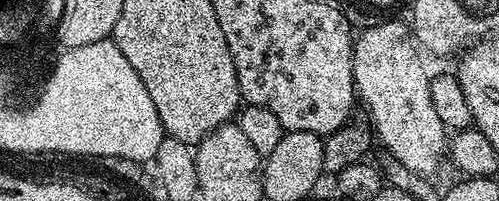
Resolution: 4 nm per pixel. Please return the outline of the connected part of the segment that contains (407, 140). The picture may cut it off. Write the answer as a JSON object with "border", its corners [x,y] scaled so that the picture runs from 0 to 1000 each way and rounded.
{"border":[[[762,109],[723,169],[719,154],[705,239],[705,403],[713,413],[719,502],[729,502],[745,582],[743,642],[760,721],[764,706],[776,761],[824,851],[866,876],[882,801],[888,786],[892,801],[902,667],[890,642],[886,597],[878,597],[878,557],[870,557],[862,368],[850,353],[832,244],[836,234],[812,114],[808,129],[802,109]]]}

